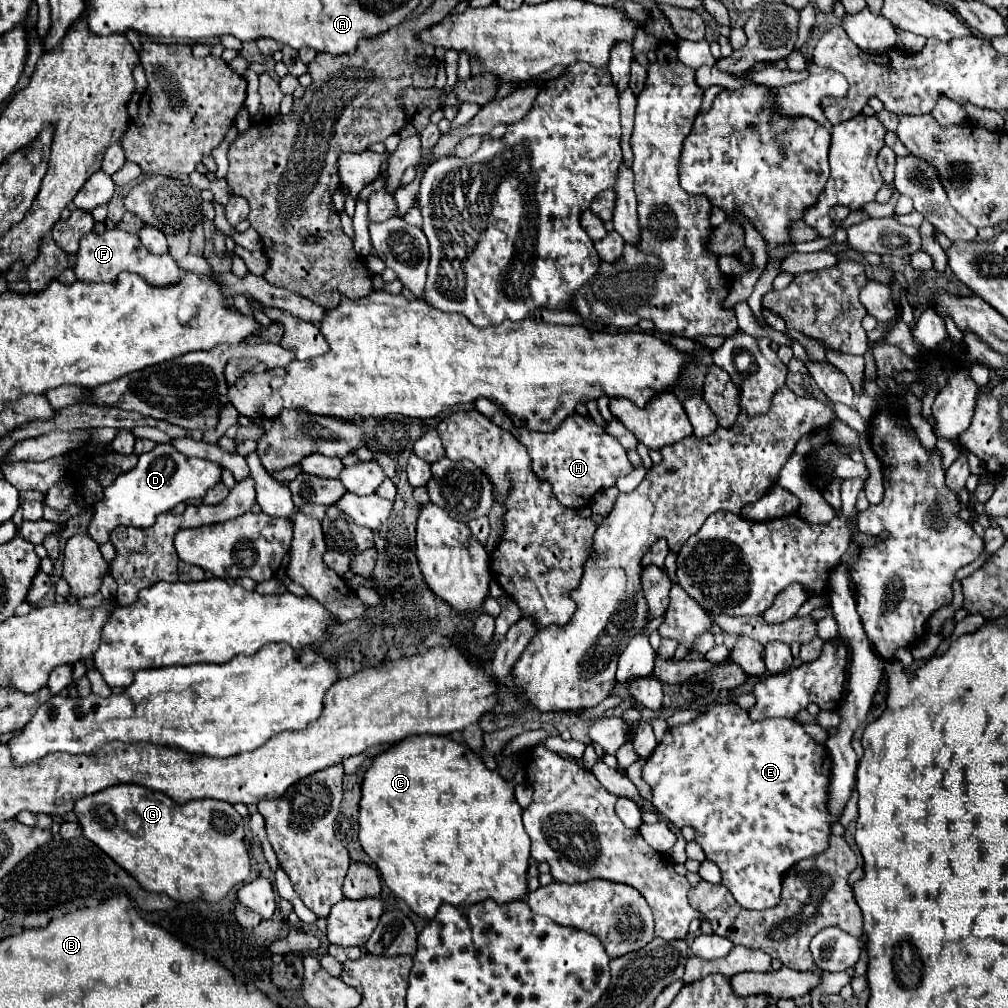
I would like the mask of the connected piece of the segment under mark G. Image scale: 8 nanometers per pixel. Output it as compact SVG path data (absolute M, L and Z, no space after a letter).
M115 785L115 787L109 787L105 791L99 791L99 793L93 793L89 797L83 797L75 803L75 815L81 823L81 829L83 829L83 835L97 843L97 847L101 847L121 869L125 869L131 877L137 879L137 883L147 889L147 891L155 891L155 893L167 893L171 899L175 901L193 901L193 899L203 899L203 901L209 901L209 903L217 903L221 901L237 883L243 883L247 877L249 877L249 853L247 853L247 847L245 847L245 833L243 833L243 817L233 809L233 805L225 803L225 801L213 801L213 799L193 799L189 803L183 803L183 805L173 805L173 801L169 797L165 797L163 793L155 793L151 789L145 789L141 785Z

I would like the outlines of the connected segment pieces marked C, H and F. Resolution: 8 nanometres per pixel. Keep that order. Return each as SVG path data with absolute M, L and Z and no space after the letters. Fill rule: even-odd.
M415 735L407 737L401 743L397 743L393 749L377 755L371 763L371 767L365 773L363 779L363 797L359 803L359 843L367 851L367 855L373 859L377 865L385 885L393 891L395 897L403 899L411 911L423 919L433 919L437 915L439 905L449 903L449 905L475 905L485 899L493 899L497 905L505 905L517 899L523 899L527 895L527 861L529 861L529 835L523 827L521 813L523 809L519 807L515 795L513 795L513 785L507 783L497 771L491 771L483 765L483 761L465 745L455 743L449 737L441 735Z
M485 397L477 399L475 407L487 419L491 419L495 425L517 435L517 439L525 445L527 453L533 459L535 475L539 479L551 483L557 501L563 503L565 507L573 507L573 509L587 507L601 489L613 487L619 477L633 471L633 465L627 459L627 451L617 443L617 439L613 435L605 433L605 429L599 427L591 417L573 413L573 415L569 415L569 419L565 419L565 423L557 431L533 433L527 429L517 429L513 425L513 421L509 419L509 415L505 415L505 411L497 403L493 403ZM601 457L603 457L603 463L599 461Z
M111 229L105 233L89 233L81 239L79 251L77 251L77 263L75 263L75 275L81 281L87 283L101 283L101 281L113 281L121 271L133 271L141 273L143 279L147 279L153 285L169 285L181 277L181 271L177 263L171 259L169 253L155 255L143 247L143 243L137 239L137 235L127 233L123 229Z

